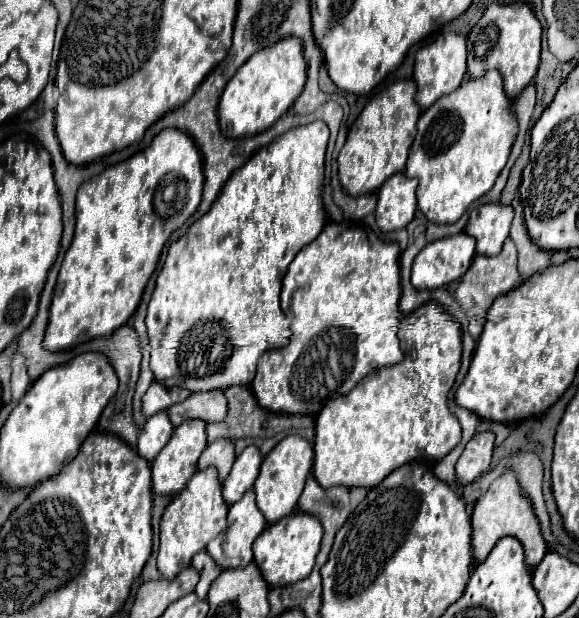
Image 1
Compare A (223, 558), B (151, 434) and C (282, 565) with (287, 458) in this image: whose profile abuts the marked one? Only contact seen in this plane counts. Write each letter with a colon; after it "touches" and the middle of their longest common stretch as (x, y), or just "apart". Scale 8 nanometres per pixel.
A: touches (258, 506)
B: apart
C: touches (282, 518)

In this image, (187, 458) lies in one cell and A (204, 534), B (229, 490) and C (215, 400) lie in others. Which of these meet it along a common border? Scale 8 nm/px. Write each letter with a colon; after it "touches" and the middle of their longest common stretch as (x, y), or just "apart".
A: touches (186, 484)
B: apart
C: touches (190, 418)

